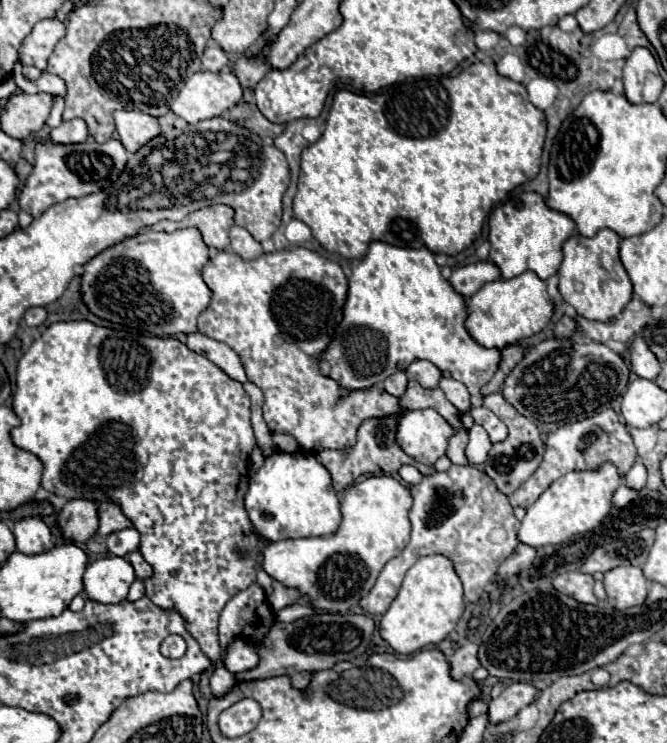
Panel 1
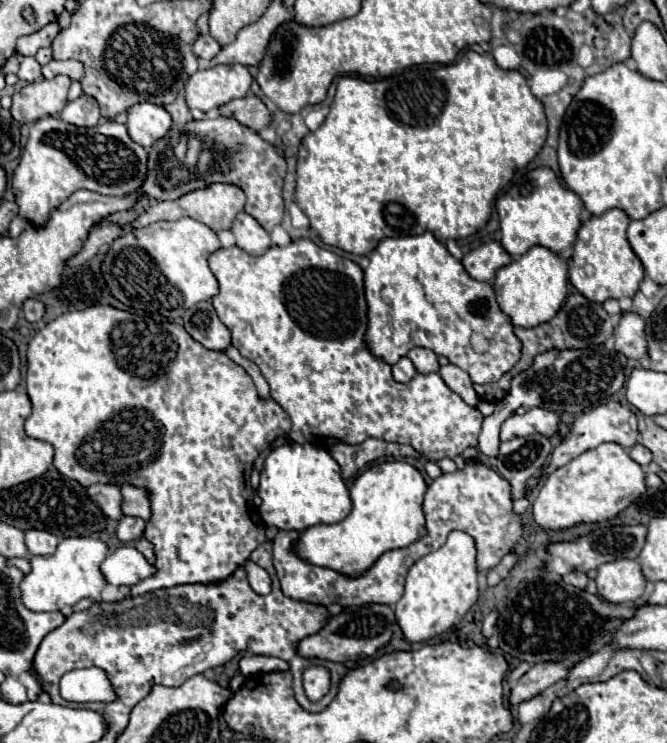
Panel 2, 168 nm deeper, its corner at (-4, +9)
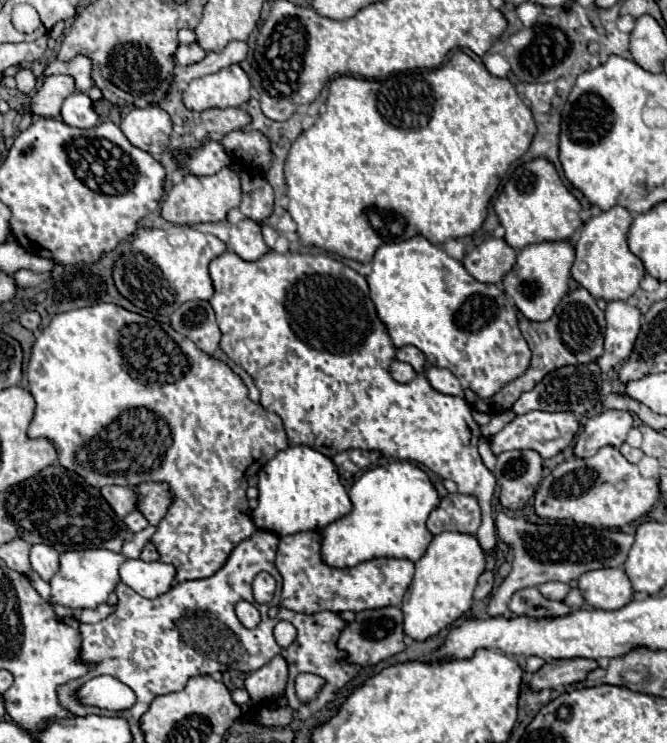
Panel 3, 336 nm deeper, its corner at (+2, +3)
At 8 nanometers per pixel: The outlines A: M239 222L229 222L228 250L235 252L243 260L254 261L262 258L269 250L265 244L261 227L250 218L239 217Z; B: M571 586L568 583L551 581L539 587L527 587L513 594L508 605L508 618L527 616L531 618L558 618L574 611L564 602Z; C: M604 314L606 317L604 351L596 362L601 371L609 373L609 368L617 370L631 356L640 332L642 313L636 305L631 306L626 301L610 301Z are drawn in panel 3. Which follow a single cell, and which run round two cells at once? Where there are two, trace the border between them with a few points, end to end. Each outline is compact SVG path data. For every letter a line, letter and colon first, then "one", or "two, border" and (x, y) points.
A: one
B: two, border (538, 587), (546, 597), (563, 600)
C: one

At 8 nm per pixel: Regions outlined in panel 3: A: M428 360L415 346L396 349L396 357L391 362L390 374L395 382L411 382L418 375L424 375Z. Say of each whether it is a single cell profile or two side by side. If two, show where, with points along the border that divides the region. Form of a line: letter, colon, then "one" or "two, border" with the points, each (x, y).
A: two, border (395, 358), (408, 363), (418, 374)

